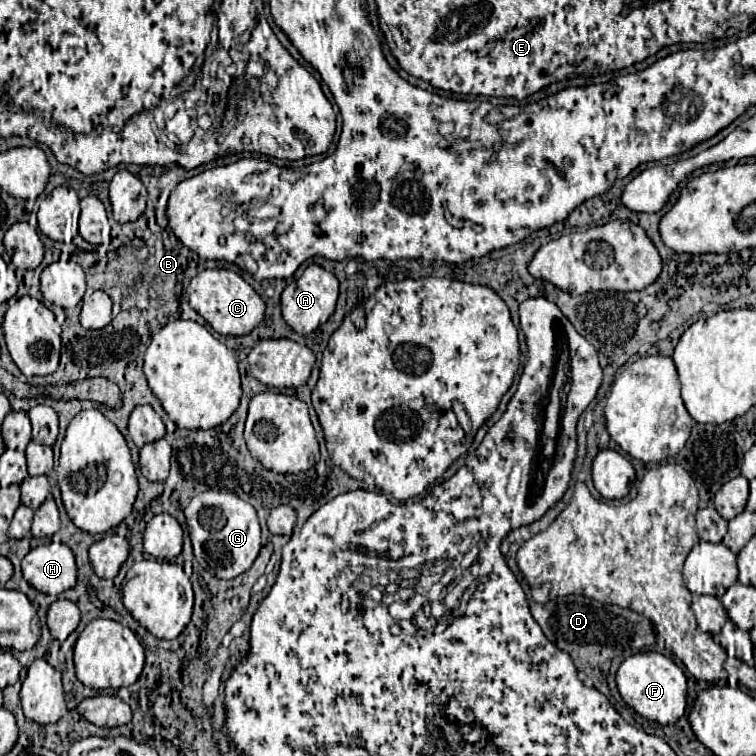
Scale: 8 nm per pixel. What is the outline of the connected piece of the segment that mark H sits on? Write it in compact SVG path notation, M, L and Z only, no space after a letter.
M62 542L36 546L22 560L22 574L38 592L58 596L76 582L74 552Z

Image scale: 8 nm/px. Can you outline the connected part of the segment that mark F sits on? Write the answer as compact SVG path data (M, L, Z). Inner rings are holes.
M640 652L626 658L616 672L616 684L622 694L622 700L632 706L640 716L652 722L676 722L686 710L686 676L682 668L678 668L674 660L666 658L664 654Z

